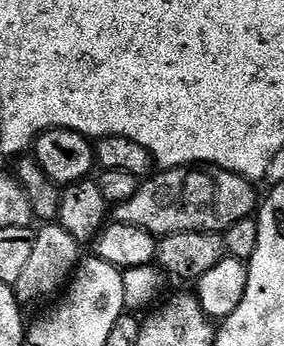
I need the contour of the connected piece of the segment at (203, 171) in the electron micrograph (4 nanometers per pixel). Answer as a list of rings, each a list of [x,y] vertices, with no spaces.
[[[181,165],[179,169],[162,169],[145,178],[139,184],[136,195],[132,195],[132,199],[113,206],[112,217],[119,225],[140,227],[159,239],[184,231],[225,234],[226,229],[232,227],[232,223],[240,223],[240,219],[251,216],[259,208],[260,193],[258,197],[254,189],[257,189],[255,182],[249,181],[247,177],[241,177],[215,165]]]

